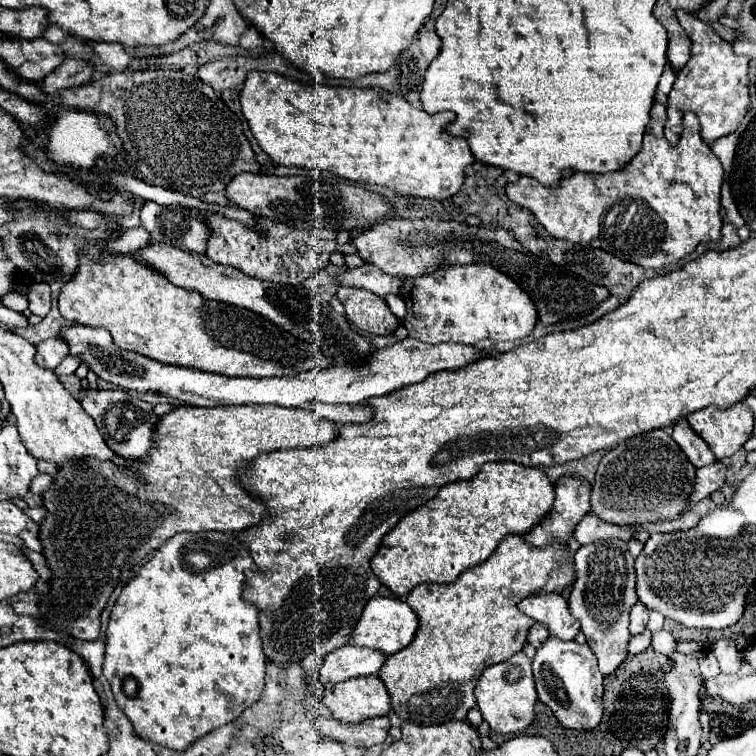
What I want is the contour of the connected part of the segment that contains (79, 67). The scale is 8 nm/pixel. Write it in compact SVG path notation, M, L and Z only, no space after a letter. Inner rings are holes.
M68 57L54 71L56 71L54 77L48 77L48 79L44 77L44 81L42 81L42 87L44 87L46 93L54 93L54 91L60 91L60 89L66 89L66 87L76 87L76 85L82 85L82 83L88 83L92 79L94 67L86 61Z

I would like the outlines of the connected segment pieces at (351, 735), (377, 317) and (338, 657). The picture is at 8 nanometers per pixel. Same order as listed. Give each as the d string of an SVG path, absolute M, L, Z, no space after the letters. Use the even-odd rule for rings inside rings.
M316 717L314 725L330 739L342 743L342 745L354 745L354 747L374 747L384 743L388 737L388 731L392 727L388 717L378 717L378 719L368 719L366 723L342 723L332 717Z
M340 287L336 297L346 309L346 317L362 331L374 335L392 335L400 325L398 317L388 309L386 301L366 289Z
M344 645L326 655L324 665L318 673L318 681L326 685L326 683L348 681L362 675L374 675L382 667L384 659L386 655L382 655L380 651Z

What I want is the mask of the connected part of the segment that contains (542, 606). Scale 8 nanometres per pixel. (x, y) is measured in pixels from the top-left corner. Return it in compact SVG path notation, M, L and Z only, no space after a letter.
M546 593L546 595L534 595L526 597L518 603L518 609L532 617L538 623L544 623L550 631L550 635L570 641L580 631L580 623L570 615L566 597L562 593Z

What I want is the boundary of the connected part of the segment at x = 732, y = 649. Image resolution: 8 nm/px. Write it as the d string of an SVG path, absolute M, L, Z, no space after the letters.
M720 639L714 643L712 653L716 655L718 663L720 663L720 671L724 675L734 675L740 671L742 667L742 653L736 649L736 645L730 639Z

